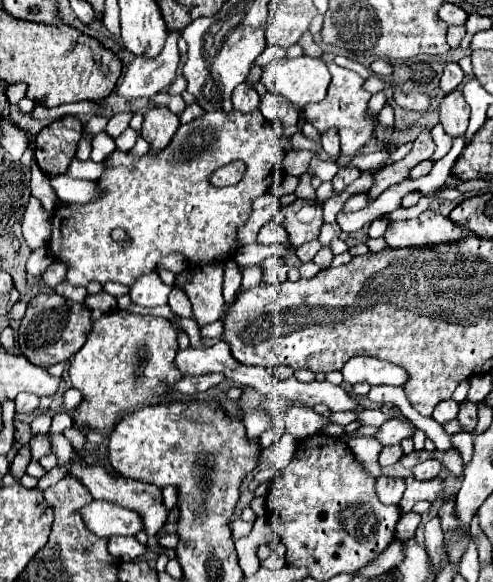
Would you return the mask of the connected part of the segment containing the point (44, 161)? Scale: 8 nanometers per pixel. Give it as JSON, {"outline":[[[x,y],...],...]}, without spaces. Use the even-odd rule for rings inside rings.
{"outline":[[[62,117],[44,127],[36,137],[36,163],[48,177],[68,171],[78,141],[82,139],[82,123],[78,117]]]}

